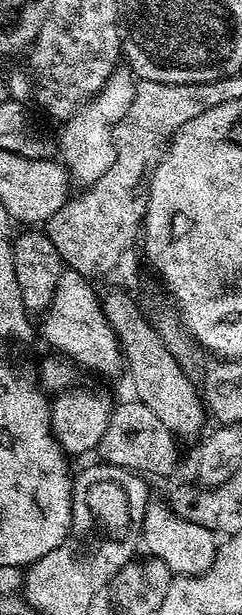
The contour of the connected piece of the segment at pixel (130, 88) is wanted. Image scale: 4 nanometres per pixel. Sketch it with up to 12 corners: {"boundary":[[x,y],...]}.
{"boundary":[[128,68],[64,122],[59,157],[88,187],[115,163],[113,128],[133,102]]}

